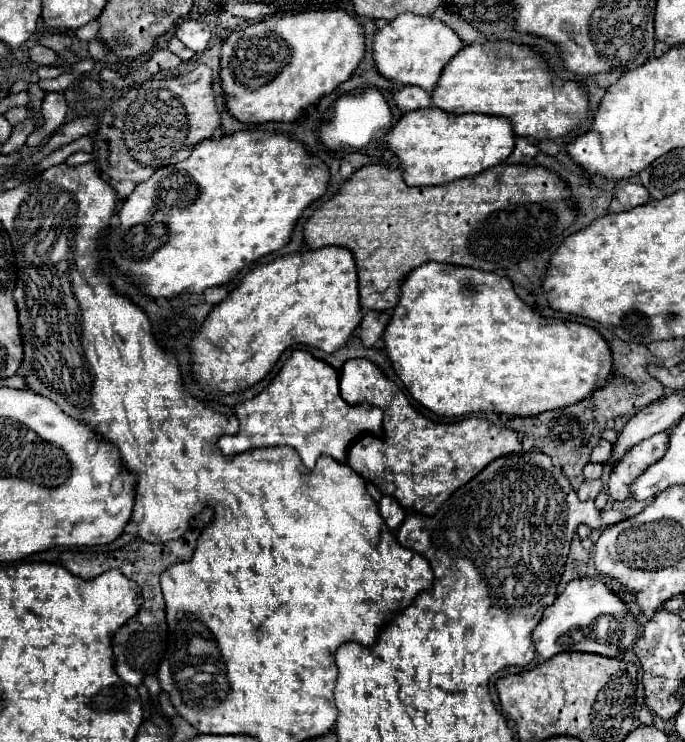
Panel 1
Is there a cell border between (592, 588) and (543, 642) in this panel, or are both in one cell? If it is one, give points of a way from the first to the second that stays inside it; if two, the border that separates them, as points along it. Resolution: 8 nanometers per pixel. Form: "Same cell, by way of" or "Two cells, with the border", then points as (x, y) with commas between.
Same cell, by way of (580, 608)

